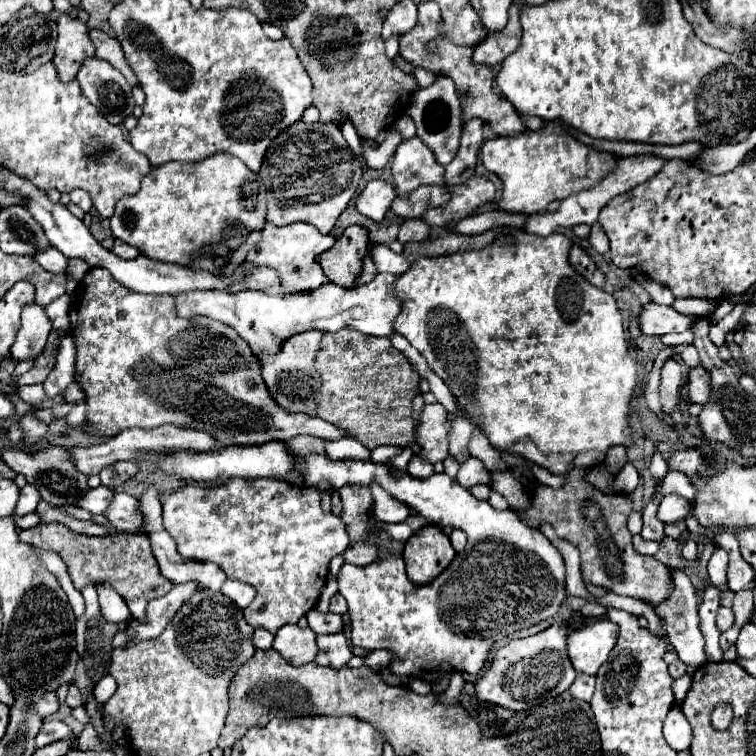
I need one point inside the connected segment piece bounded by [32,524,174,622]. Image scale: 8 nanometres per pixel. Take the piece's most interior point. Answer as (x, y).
(125, 561)

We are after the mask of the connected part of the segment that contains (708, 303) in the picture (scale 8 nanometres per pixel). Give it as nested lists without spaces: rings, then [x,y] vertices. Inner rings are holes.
[[[678,298],[674,300],[674,310],[680,314],[710,314],[710,310],[716,310],[718,302],[716,300],[702,300],[702,298]]]

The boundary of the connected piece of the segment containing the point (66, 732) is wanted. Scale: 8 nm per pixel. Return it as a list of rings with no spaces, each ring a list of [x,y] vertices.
[[[44,720],[42,730],[36,736],[36,748],[42,748],[46,744],[52,744],[56,740],[78,740],[78,736],[72,732],[72,728],[67,726],[62,720]]]

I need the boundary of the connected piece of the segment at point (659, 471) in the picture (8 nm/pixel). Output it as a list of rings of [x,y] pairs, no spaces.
[[[654,452],[654,456],[652,456],[652,462],[650,462],[650,474],[652,474],[652,478],[654,478],[656,484],[658,484],[658,482],[668,474],[666,458],[660,456],[658,452]]]

